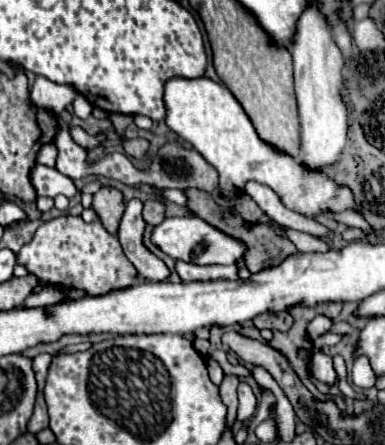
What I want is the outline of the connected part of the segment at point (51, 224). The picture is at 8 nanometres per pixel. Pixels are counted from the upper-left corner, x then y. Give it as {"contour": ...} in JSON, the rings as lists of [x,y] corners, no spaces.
{"contour":[[[60,215],[44,221],[36,229],[32,241],[20,249],[18,263],[42,279],[36,291],[50,283],[68,289],[84,289],[88,295],[104,295],[112,289],[138,283],[134,265],[122,255],[118,237],[108,233],[100,221],[86,223],[80,215]]]}

